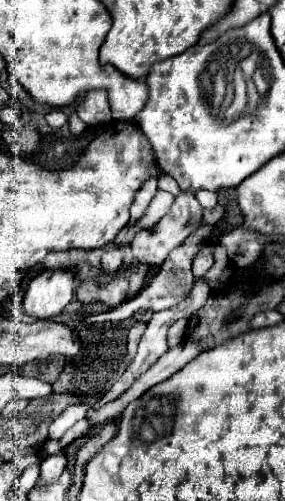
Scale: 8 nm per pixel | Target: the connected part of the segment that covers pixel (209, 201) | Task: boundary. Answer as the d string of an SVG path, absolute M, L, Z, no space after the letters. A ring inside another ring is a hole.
M200 190L200 194L196 194L196 200L200 202L200 206L204 208L204 210L212 210L214 206L216 206L216 202L218 202L218 194L208 194L208 190Z

